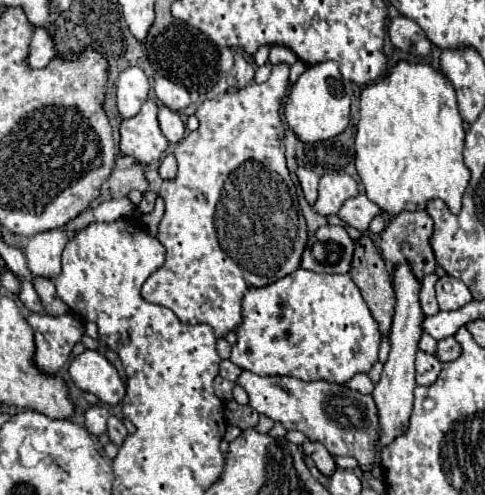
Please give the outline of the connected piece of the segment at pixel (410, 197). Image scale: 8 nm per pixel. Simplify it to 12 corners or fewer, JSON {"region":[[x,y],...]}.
{"region":[[399,61],[361,91],[355,165],[385,213],[469,183],[451,81]]}

